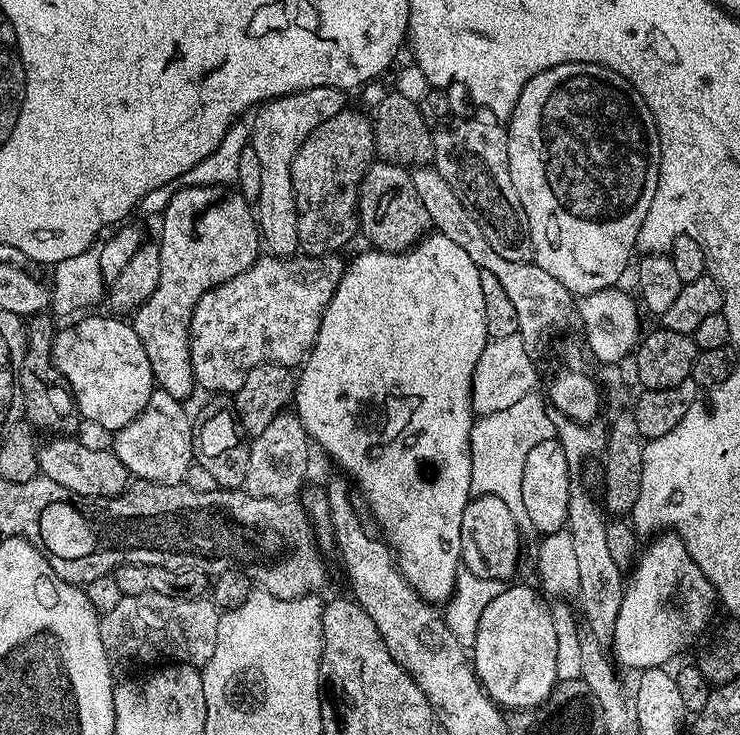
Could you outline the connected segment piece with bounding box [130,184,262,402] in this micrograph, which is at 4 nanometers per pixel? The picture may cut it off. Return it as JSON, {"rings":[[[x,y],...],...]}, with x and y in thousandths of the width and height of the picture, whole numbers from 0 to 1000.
{"rings":[[[296,250],[239,254],[236,260],[228,265],[219,290],[222,306],[214,322],[219,373],[214,373],[214,389],[199,411],[184,420],[176,439],[186,454],[186,465],[192,465],[192,476],[197,476],[197,487],[203,487],[209,527],[249,547],[259,528],[266,527],[257,493],[257,433],[262,416],[268,416],[273,400],[327,373],[351,352],[354,328],[342,279],[318,254]]]}

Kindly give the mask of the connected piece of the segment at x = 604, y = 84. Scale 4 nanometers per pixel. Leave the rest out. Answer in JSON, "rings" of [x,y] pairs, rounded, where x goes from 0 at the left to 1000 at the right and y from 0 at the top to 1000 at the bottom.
{"rings":[[[765,84],[759,90],[749,90],[743,95],[732,95],[722,101],[705,117],[705,128],[700,128],[700,139],[692,151],[691,163],[685,165],[686,224],[689,226],[689,248],[695,248],[695,259],[700,259],[700,269],[705,275],[708,291],[716,297],[716,324],[722,358],[732,362],[738,373],[754,378],[759,389],[772,397],[774,404],[796,403],[808,395],[831,392],[839,385],[849,358],[855,358],[854,341],[859,337],[859,325],[865,321],[870,305],[877,303],[876,287],[878,275],[884,275],[884,259],[889,259],[889,231],[892,230],[892,184],[884,166],[884,155],[878,144],[862,128],[862,122],[850,109],[841,106],[830,95],[812,87],[797,84]]]}

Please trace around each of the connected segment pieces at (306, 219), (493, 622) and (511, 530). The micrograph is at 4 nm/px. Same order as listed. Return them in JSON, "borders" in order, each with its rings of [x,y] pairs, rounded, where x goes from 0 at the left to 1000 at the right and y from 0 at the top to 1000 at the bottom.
{"borders":[[[[466,144],[451,161],[441,161],[408,193],[392,231],[393,276],[403,291],[403,324],[418,348],[458,344],[484,321],[486,249],[505,222],[508,189],[499,154]]],[[[697,793],[677,799],[673,814],[651,830],[643,872],[635,884],[638,907],[649,932],[659,948],[681,966],[730,963],[741,956],[754,929],[750,914],[753,864],[742,818],[723,799],[712,800]]],[[[639,673],[630,694],[624,694],[622,761],[626,771],[646,786],[691,790],[703,767],[703,718],[704,709],[695,705],[689,688],[684,688],[678,678]]]]}

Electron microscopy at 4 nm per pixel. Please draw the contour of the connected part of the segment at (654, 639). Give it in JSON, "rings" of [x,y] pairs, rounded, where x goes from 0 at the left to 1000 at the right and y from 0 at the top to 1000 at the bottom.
{"rings":[[[897,721],[877,735],[881,736],[872,739],[858,759],[854,784],[851,778],[847,785],[841,830],[835,830],[835,846],[830,846],[824,872],[824,882],[832,886],[839,906],[858,912],[901,905],[901,898],[927,886],[958,859],[957,848],[970,829],[968,800],[959,786],[943,776],[922,732],[907,721]]]}

